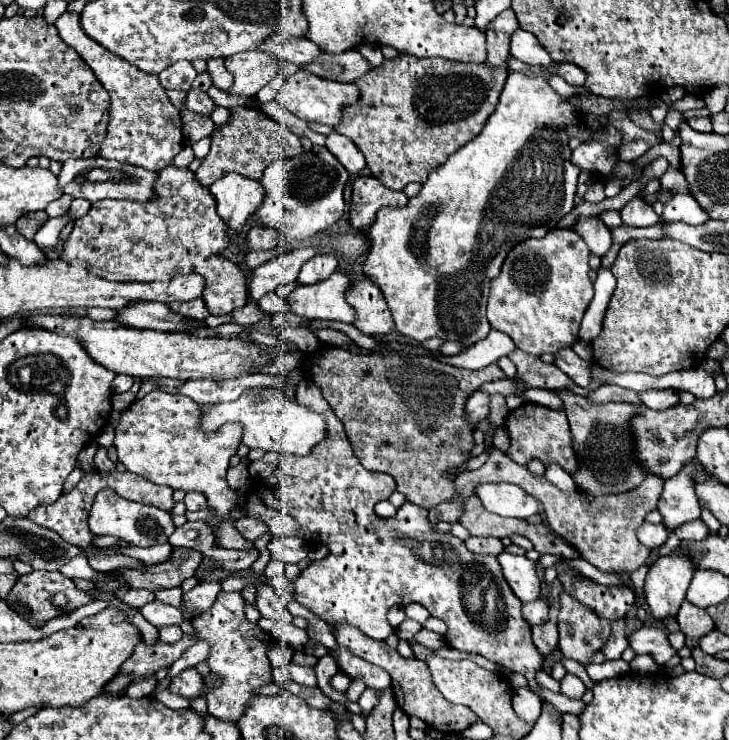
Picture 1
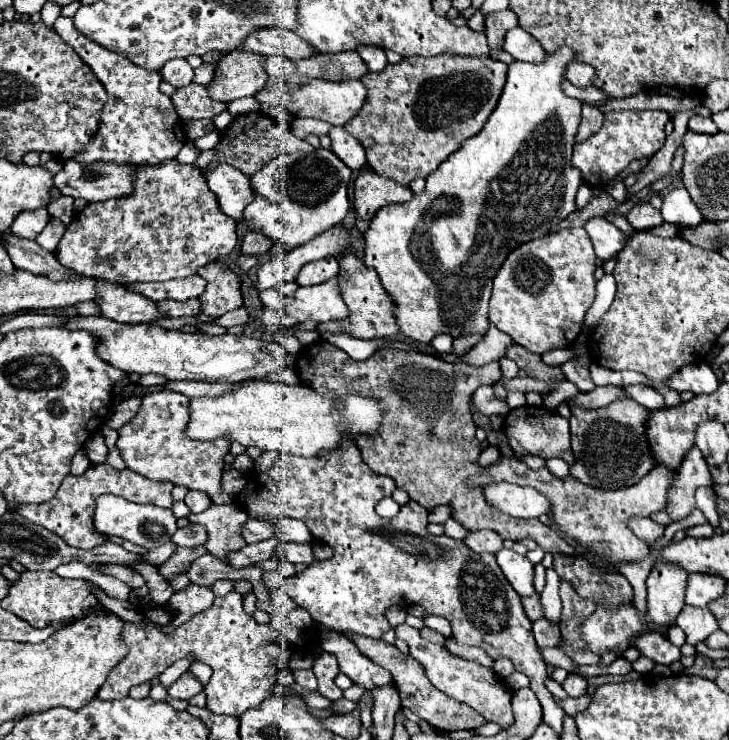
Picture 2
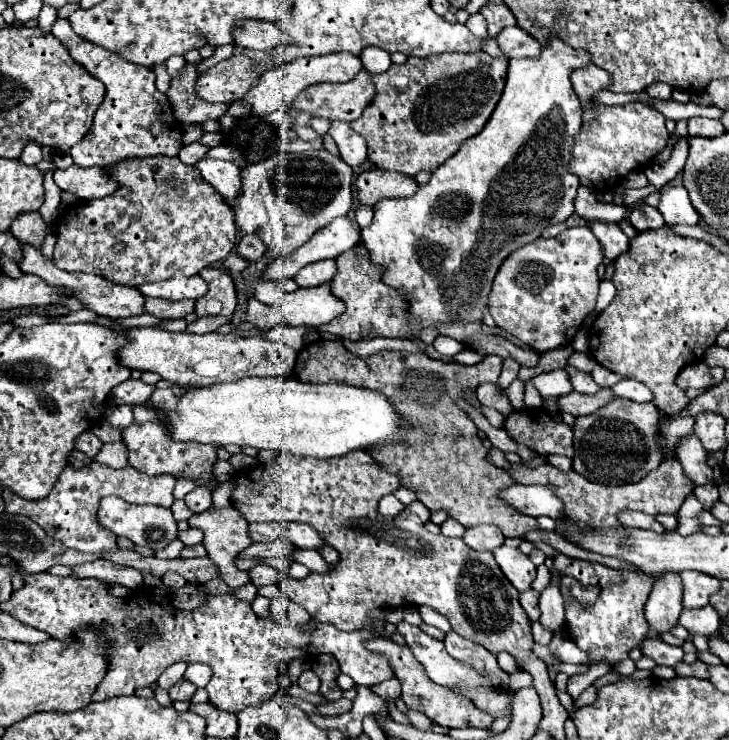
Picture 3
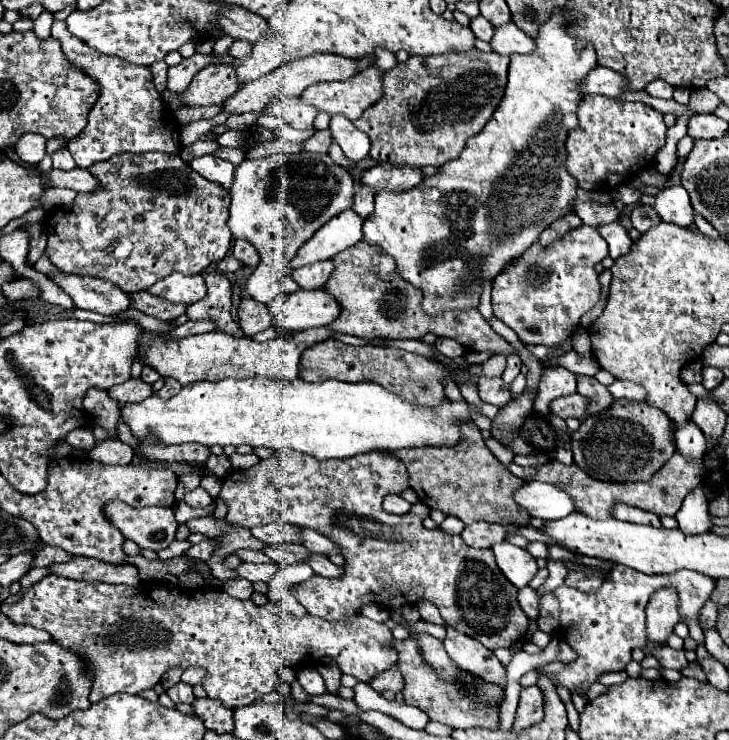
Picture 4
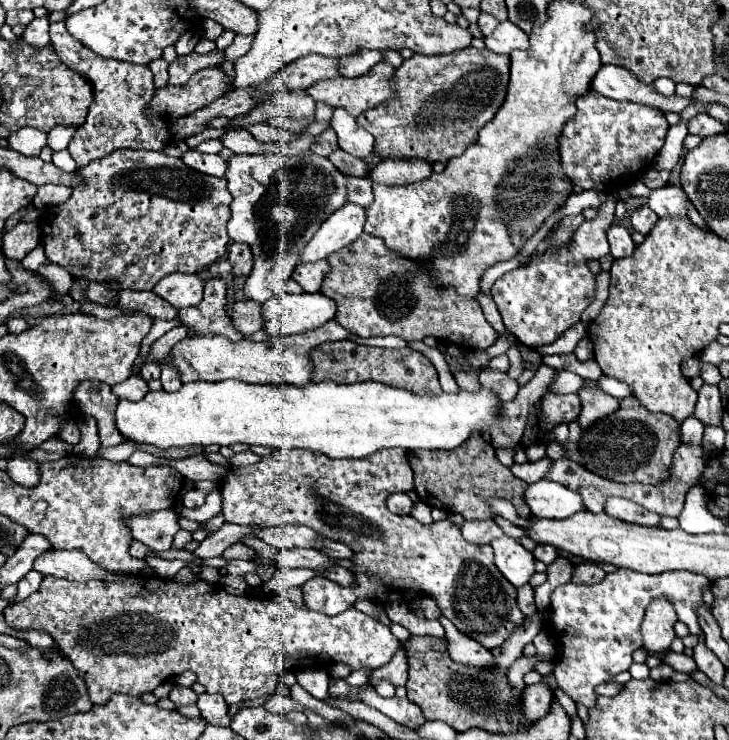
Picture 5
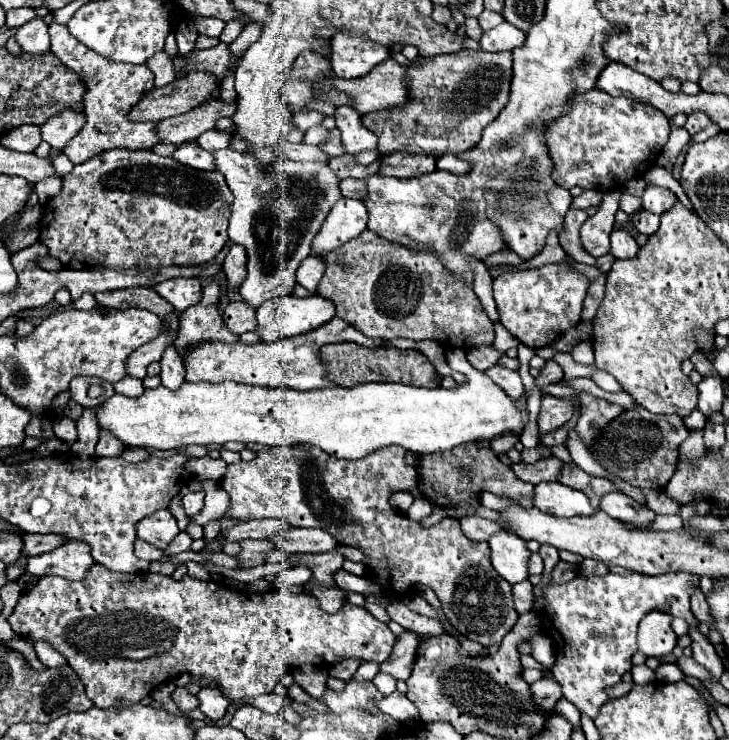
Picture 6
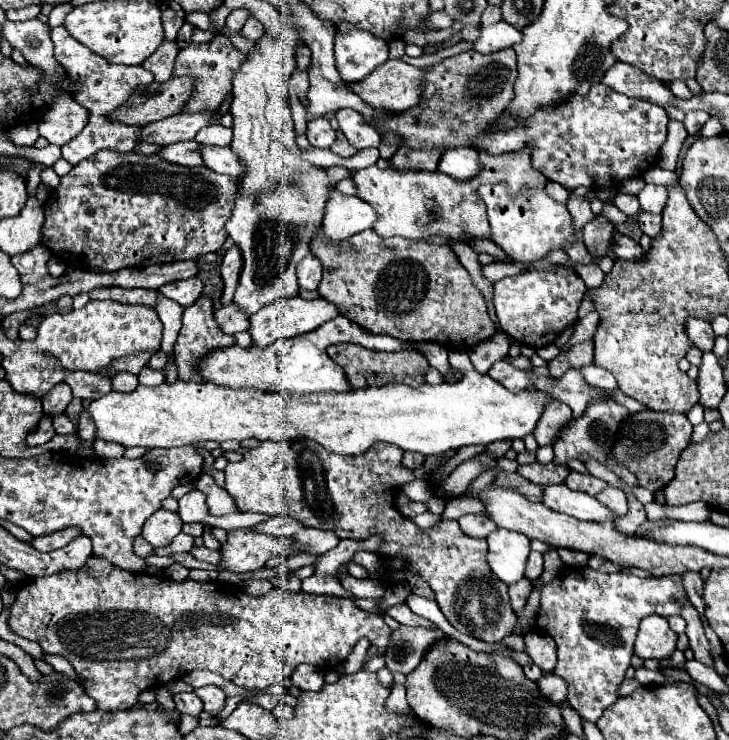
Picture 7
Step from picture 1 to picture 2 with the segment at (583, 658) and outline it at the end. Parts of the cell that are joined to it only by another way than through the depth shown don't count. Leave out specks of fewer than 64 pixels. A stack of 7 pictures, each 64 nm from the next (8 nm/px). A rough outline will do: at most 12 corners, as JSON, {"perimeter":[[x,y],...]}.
{"perimeter":[[560,582],[562,638],[582,650],[580,622],[594,612],[596,600],[576,596]]}

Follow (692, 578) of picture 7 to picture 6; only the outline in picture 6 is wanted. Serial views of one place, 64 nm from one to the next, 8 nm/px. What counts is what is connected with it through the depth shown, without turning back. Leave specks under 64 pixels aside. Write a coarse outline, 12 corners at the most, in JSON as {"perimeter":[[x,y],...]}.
{"perimeter":[[700,586],[694,588],[690,602],[692,614],[710,624],[708,604]]}

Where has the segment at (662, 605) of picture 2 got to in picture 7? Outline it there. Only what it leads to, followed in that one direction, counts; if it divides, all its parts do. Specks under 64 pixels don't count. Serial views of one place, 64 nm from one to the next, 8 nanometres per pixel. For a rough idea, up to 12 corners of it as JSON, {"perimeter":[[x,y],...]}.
{"perimeter":[[662,616],[640,622],[634,654],[664,660],[676,650],[676,634]]}

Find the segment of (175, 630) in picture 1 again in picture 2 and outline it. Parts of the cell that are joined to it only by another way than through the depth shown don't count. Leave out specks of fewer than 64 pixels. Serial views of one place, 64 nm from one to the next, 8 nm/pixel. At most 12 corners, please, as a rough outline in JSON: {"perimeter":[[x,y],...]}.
{"perimeter":[[188,584],[170,598],[176,618],[170,628],[212,606],[208,586]]}

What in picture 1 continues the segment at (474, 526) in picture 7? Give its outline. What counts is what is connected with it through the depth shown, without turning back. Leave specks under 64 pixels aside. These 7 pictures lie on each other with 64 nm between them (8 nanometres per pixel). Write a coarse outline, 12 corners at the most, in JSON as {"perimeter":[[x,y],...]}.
{"perimeter":[[470,536],[466,546],[474,554],[498,556],[504,544],[496,536]]}

